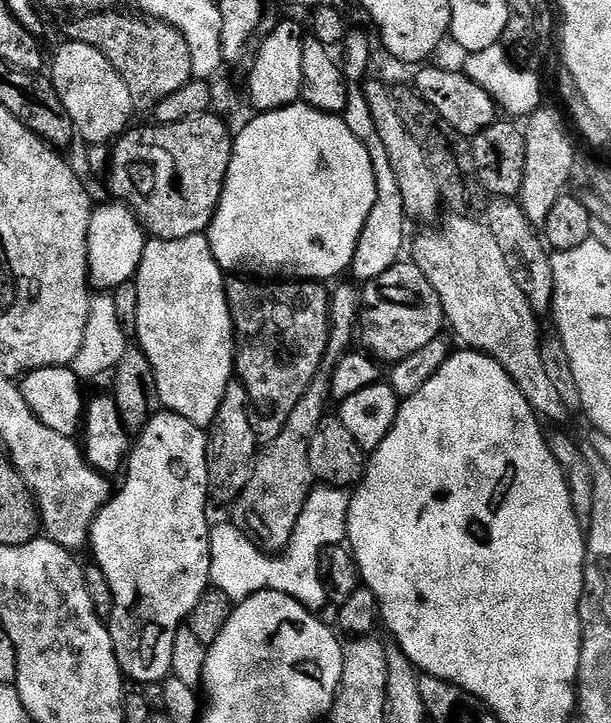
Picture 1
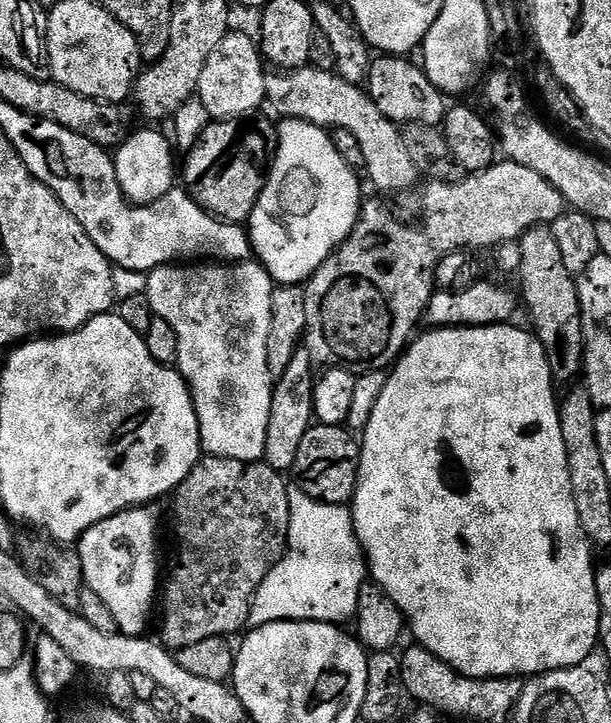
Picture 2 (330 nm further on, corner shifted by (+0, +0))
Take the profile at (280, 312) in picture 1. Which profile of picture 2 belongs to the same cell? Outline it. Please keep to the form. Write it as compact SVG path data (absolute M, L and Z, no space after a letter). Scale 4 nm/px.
M300 347L294 354L294 362L286 366L286 374L275 381L272 389L272 405L270 406L270 426L266 426L266 450L263 463L269 464L281 474L291 473L294 462L298 459L298 450L302 446L302 438L306 438L306 430L314 423L314 390L317 377L312 376L314 365L307 347Z

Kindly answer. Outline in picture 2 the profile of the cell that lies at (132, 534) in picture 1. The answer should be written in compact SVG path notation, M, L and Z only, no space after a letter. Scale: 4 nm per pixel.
M152 506L128 508L90 526L78 541L85 585L106 602L117 629L127 636L142 636L149 631L152 607L158 604L158 589L162 584L160 520L154 509Z

